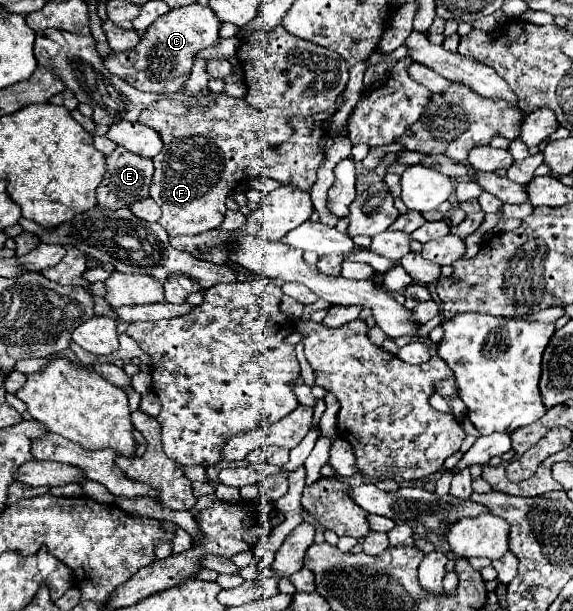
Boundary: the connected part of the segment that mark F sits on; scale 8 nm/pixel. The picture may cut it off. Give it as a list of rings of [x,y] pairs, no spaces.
[[[215,94],[217,100],[213,106],[205,110],[193,110],[177,100],[159,100],[151,104],[151,108],[145,108],[139,114],[139,122],[145,126],[151,126],[159,132],[163,140],[163,150],[153,158],[155,162],[155,174],[151,184],[151,198],[161,208],[159,224],[167,230],[169,236],[183,236],[183,234],[201,234],[211,228],[219,228],[225,214],[225,198],[235,188],[235,184],[243,180],[253,180],[259,176],[269,176],[279,180],[281,184],[293,186],[297,190],[309,192],[311,186],[317,180],[317,170],[325,160],[325,154],[317,148],[319,138],[325,136],[323,122],[341,106],[343,98],[339,96],[337,104],[331,106],[323,116],[315,116],[311,120],[291,120],[293,136],[283,142],[281,146],[267,146],[263,140],[263,114],[255,108],[251,108],[243,98],[229,98],[225,94]]]

